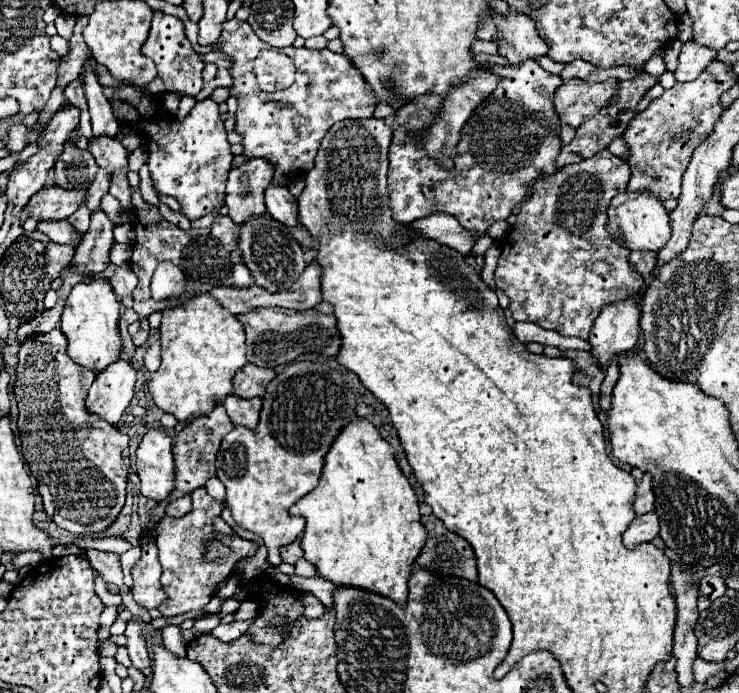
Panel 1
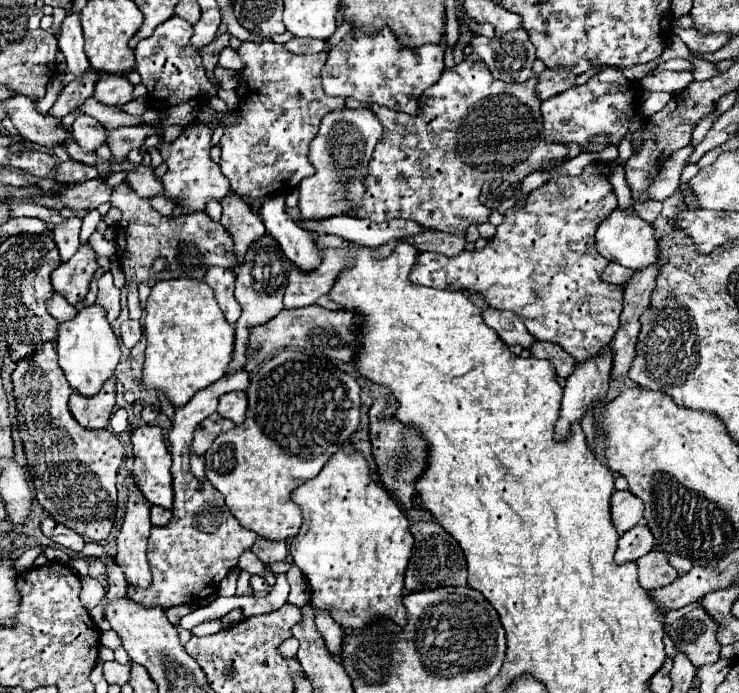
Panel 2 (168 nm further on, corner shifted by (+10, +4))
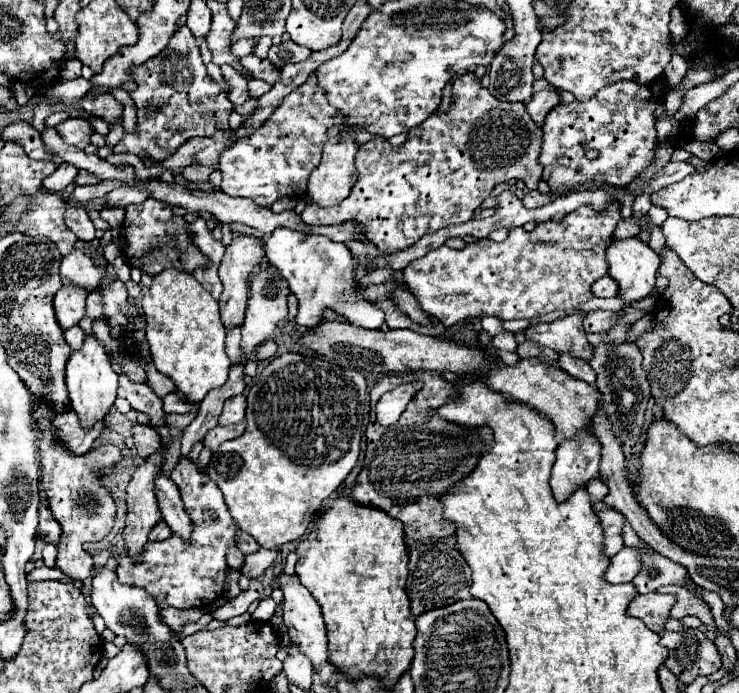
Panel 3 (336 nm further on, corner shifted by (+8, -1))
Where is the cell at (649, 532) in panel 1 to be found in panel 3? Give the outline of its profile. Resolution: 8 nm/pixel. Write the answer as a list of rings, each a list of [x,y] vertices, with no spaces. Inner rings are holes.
[[[623,548],[609,560],[609,568],[605,574],[605,580],[611,584],[623,584],[631,582],[639,572],[639,550],[637,548]]]

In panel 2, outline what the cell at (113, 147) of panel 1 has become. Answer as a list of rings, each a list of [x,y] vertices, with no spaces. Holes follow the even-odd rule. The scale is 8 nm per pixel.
[[[79,115],[71,127],[71,133],[85,153],[95,153],[101,145],[107,143],[107,129],[89,115]]]

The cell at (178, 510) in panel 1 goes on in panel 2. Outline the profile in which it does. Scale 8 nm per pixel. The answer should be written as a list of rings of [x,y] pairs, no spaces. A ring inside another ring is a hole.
[[[151,505],[151,523],[153,525],[167,525],[169,519],[171,519],[171,509]]]

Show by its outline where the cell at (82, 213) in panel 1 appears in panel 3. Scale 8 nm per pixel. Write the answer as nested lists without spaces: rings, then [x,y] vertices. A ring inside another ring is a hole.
[[[73,250],[61,262],[61,280],[65,286],[75,284],[87,292],[93,292],[101,286],[103,274],[103,268],[95,266],[83,250]]]

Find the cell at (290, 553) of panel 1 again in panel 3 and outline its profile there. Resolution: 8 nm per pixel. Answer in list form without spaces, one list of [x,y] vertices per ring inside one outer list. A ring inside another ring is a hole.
[[[259,548],[257,552],[245,556],[245,562],[241,566],[241,574],[245,574],[247,578],[257,578],[275,562],[275,558],[277,558],[275,550]]]

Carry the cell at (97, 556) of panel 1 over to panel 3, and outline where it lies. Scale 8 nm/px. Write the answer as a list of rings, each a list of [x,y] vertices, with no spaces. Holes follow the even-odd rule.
[[[45,502],[39,506],[39,530],[41,530],[45,542],[59,544],[61,526],[59,526],[59,522],[53,518],[53,514],[51,514],[51,510],[49,510],[49,506],[47,506]]]

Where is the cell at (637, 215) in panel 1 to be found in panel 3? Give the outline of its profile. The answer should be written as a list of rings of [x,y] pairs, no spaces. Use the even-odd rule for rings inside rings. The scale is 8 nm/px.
[[[639,238],[613,240],[607,248],[609,274],[619,284],[619,296],[625,306],[639,302],[655,288],[655,274],[659,270],[659,256]]]

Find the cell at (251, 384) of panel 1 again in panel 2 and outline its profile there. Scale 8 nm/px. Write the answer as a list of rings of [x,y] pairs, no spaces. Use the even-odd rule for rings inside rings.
[[[229,371],[217,383],[205,387],[205,391],[197,391],[193,399],[175,411],[171,431],[167,435],[171,443],[173,455],[173,517],[165,527],[151,527],[147,559],[153,573],[153,583],[149,589],[135,589],[129,587],[129,597],[135,603],[145,607],[177,607],[191,599],[205,599],[213,595],[221,583],[221,579],[237,567],[239,555],[251,549],[257,535],[245,527],[229,513],[223,495],[213,485],[203,485],[199,479],[193,477],[189,471],[189,445],[193,439],[195,427],[209,417],[217,409],[217,399],[229,391],[245,391],[249,387],[249,373]]]

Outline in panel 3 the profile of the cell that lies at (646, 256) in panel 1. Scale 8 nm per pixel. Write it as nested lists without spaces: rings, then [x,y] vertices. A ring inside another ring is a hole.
[[[603,276],[591,284],[591,292],[597,298],[613,298],[617,296],[619,286],[615,284],[615,280],[611,280],[611,276]]]

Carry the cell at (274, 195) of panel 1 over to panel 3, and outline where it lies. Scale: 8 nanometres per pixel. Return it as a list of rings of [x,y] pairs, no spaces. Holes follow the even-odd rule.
[[[277,228],[265,240],[265,254],[269,264],[273,264],[287,280],[291,294],[299,302],[297,324],[315,328],[325,322],[325,310],[333,310],[347,324],[355,324],[367,330],[383,328],[385,314],[377,304],[363,296],[363,288],[359,286],[355,272],[355,260],[347,244],[333,242],[317,234],[301,234],[289,228]]]

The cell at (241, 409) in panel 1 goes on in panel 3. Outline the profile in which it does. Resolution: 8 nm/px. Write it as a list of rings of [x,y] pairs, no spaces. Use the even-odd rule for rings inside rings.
[[[239,394],[239,396],[231,396],[227,402],[225,402],[225,408],[223,408],[223,414],[219,418],[219,424],[221,426],[229,426],[229,424],[237,424],[245,418],[245,396]]]

